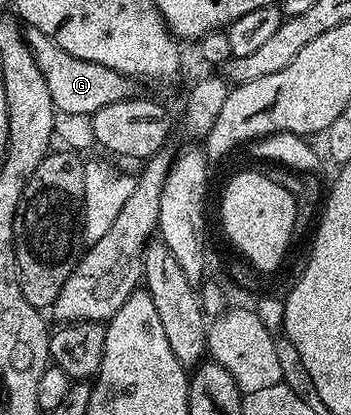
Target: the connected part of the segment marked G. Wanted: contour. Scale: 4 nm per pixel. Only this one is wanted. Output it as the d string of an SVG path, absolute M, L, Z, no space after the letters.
M29 28L25 32L25 41L35 54L39 70L43 70L43 78L47 78L47 90L51 90L53 106L58 112L92 117L95 110L134 95L134 81L130 77L119 75L111 66L99 66L99 62L87 62L83 58L75 58L75 54L67 54L67 50L47 38L47 34L38 28Z

